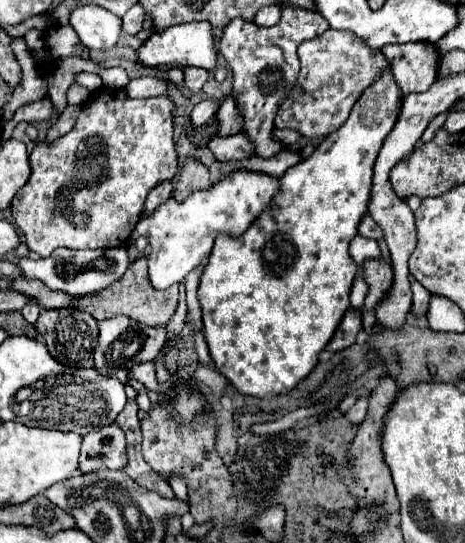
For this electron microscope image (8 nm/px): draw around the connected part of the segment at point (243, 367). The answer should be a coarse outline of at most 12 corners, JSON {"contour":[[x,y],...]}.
{"contour":[[385,71],[199,283],[215,367],[291,391],[349,309],[347,247],[403,93]]}

